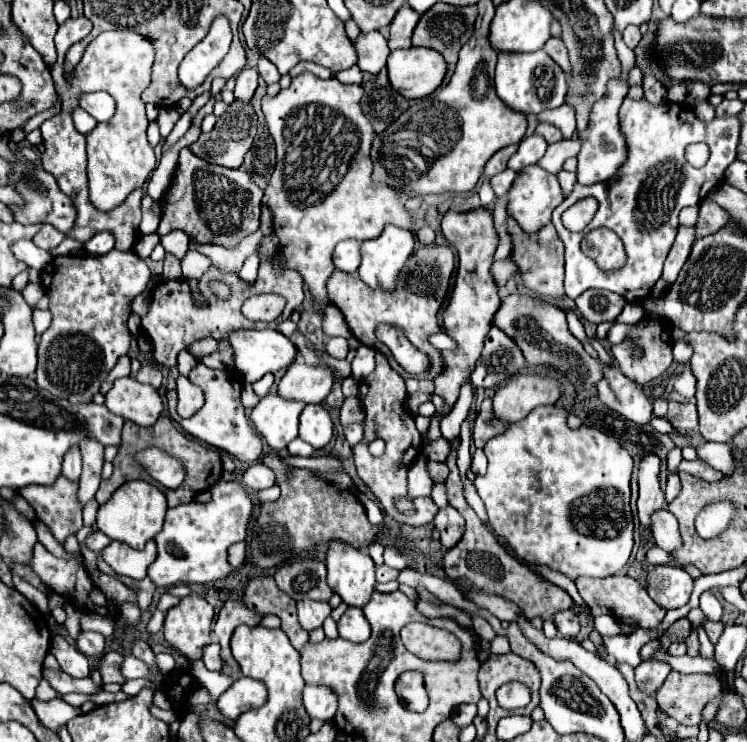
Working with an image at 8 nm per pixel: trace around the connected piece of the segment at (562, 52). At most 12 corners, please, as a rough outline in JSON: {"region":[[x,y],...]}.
{"region":[[548,39],[544,51],[570,73],[568,51],[562,39]]}

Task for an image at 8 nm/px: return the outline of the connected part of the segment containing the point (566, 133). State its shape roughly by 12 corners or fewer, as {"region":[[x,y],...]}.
{"region":[[570,105],[536,115],[538,123],[550,121],[564,139],[574,138],[576,119]]}

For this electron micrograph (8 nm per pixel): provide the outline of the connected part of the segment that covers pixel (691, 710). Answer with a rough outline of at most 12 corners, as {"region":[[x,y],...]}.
{"region":[[672,671],[658,707],[682,725],[700,725],[702,709],[722,695],[718,675]]}

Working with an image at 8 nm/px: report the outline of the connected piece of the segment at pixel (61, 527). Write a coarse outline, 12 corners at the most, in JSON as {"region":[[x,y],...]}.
{"region":[[78,481],[18,491],[54,537],[82,527]]}

